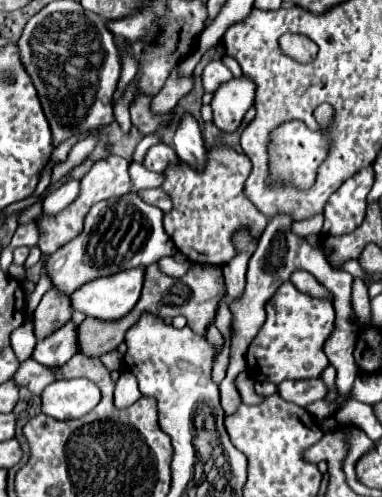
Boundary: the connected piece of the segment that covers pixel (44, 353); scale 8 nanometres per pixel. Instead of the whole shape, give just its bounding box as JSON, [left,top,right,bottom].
[32,322,76,368]

